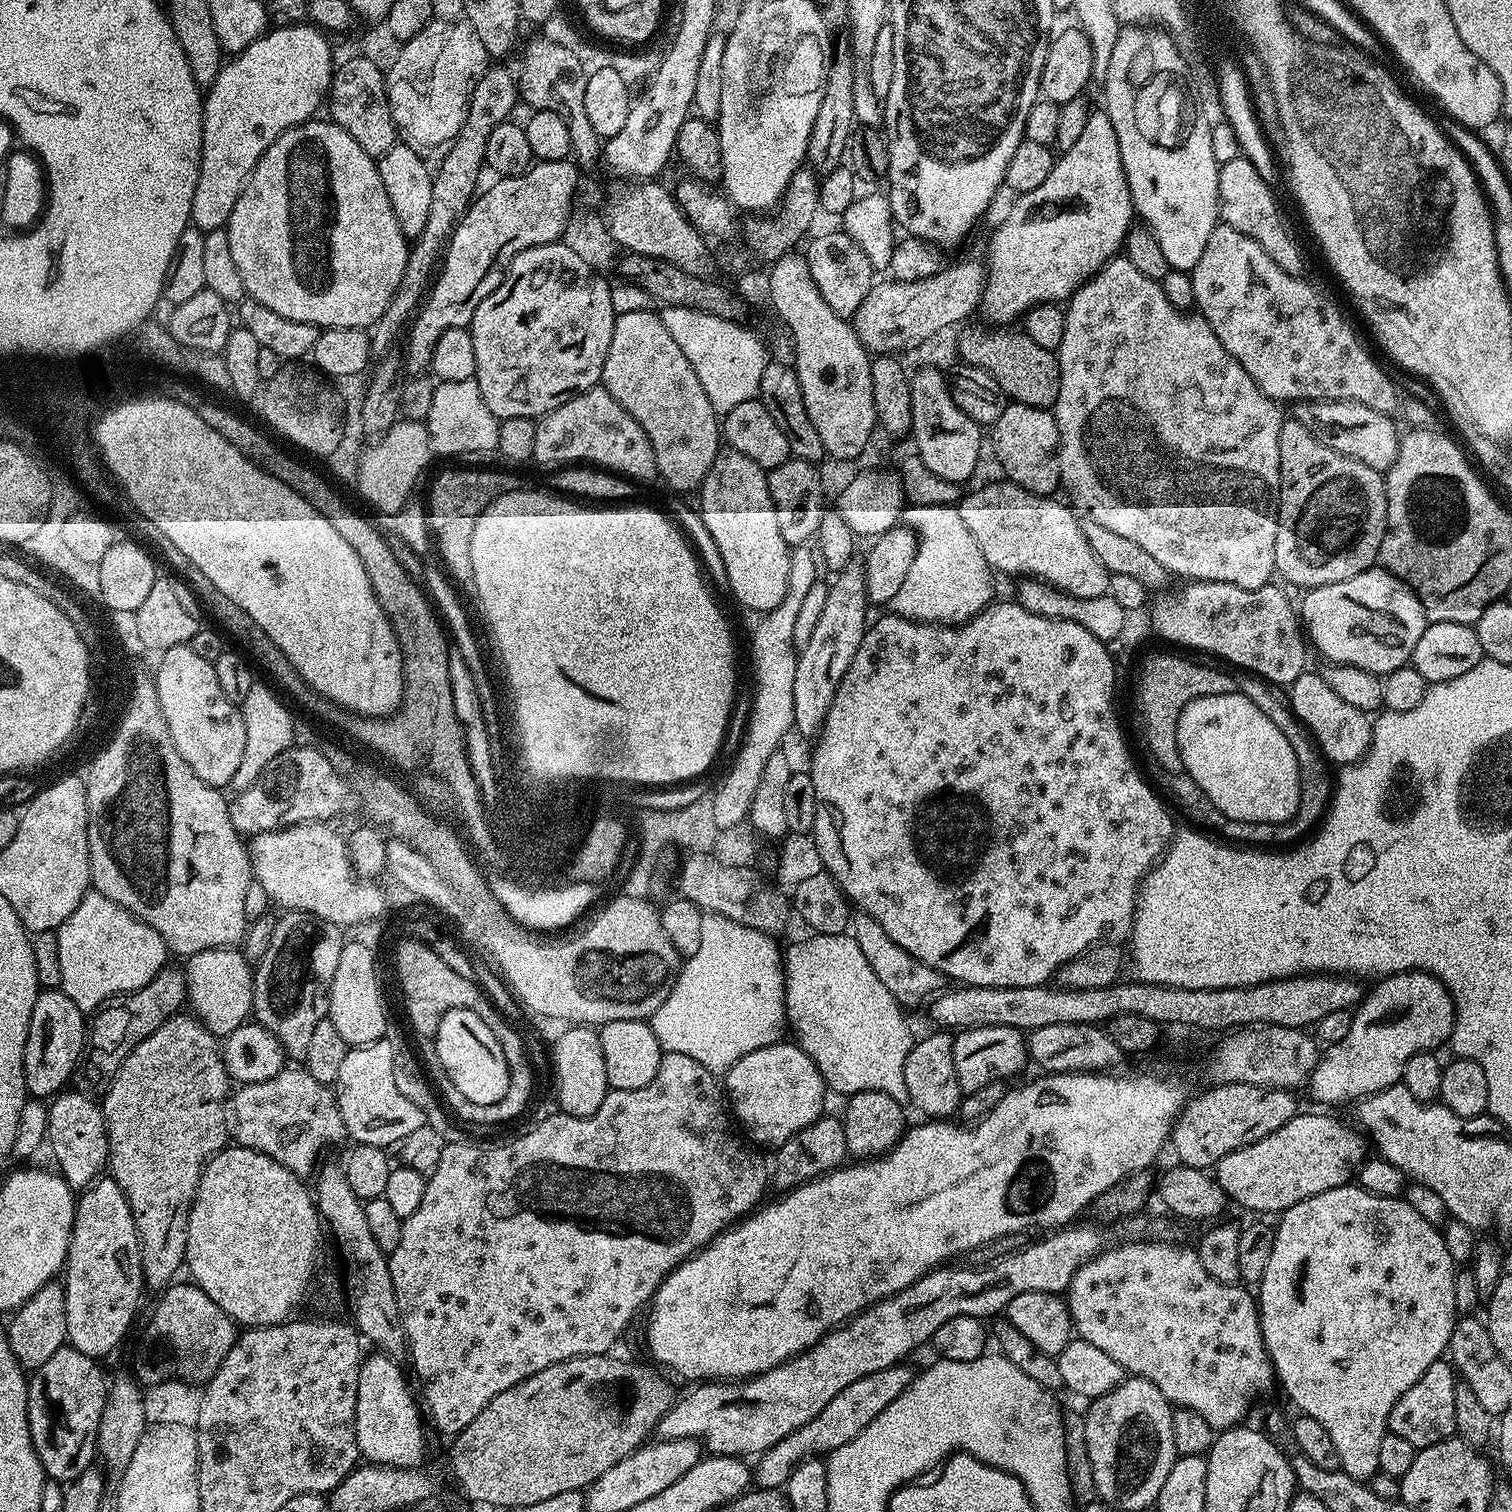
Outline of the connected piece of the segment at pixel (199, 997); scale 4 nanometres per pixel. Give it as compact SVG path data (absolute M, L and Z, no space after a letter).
M239 947L202 950L187 957L183 969L188 983L187 1007L205 1028L211 1030L213 1036L229 1036L234 1030L238 1030L238 1026L249 1023L252 1016L254 968Z

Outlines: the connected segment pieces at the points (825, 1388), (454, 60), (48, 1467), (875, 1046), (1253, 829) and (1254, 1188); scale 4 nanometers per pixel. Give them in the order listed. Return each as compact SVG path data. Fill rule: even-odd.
M1081 1222L1073 1223L1071 1226L1065 1226L1059 1230L1053 1231L1045 1240L1040 1240L1037 1244L1028 1244L1017 1247L1011 1252L1005 1252L997 1255L997 1260L992 1260L989 1264L984 1264L981 1268L952 1268L953 1266L941 1266L927 1272L922 1278L918 1278L918 1282L914 1282L910 1286L906 1286L906 1290L902 1290L893 1296L887 1296L885 1300L879 1300L878 1303L872 1304L870 1307L865 1308L864 1311L859 1312L853 1316L846 1324L841 1324L840 1327L832 1329L826 1333L823 1338L817 1342L813 1348L808 1348L804 1352L799 1352L792 1359L784 1364L774 1366L770 1370L766 1370L757 1376L750 1376L747 1380L739 1382L700 1382L695 1385L696 1388L693 1392L688 1392L684 1396L684 1400L677 1399L673 1403L672 1408L665 1414L665 1416L656 1424L655 1435L662 1440L677 1440L678 1438L686 1438L687 1440L694 1440L699 1442L709 1453L717 1456L739 1456L741 1458L759 1457L761 1452L770 1450L770 1446L774 1446L778 1442L782 1442L782 1438L786 1438L786 1434L794 1434L794 1430L798 1430L802 1426L806 1426L806 1422L810 1422L818 1414L822 1414L826 1402L830 1402L830 1398L834 1398L834 1394L842 1394L842 1390L846 1390L846 1386L850 1386L850 1382L858 1382L858 1378L866 1378L866 1374L874 1374L878 1370L886 1370L890 1366L907 1361L908 1355L911 1354L915 1348L920 1348L929 1343L934 1334L934 1330L938 1330L938 1326L942 1326L942 1322L950 1322L950 1318L958 1318L959 1316L978 1316L981 1318L989 1318L988 1316L995 1317L997 1314L1003 1313L1007 1309L1010 1302L1014 1302L1014 1298L1018 1298L1018 1294L1026 1294L1027 1292L1055 1292L1057 1294L1067 1293L1070 1282L1074 1278L1076 1271L1082 1267L1086 1262L1090 1262L1096 1256L1099 1256L1102 1249L1105 1247L1106 1241L1104 1236L1095 1228L1097 1225L1080 1224Z
M433 18L418 34L405 41L398 49L392 63L385 71L387 100L390 102L391 116L395 120L397 135L401 143L419 152L445 147L460 133L462 122L468 113L471 85L475 78L487 71L490 57L478 34L468 25L467 20L439 20Z
M65 1346L40 1368L31 1373L28 1382L28 1421L34 1450L44 1467L45 1477L52 1482L71 1482L87 1468L93 1467L97 1459L96 1439L98 1422L102 1422L102 1410L108 1401L109 1381L104 1380L104 1372L91 1356L82 1354L77 1348Z
M851 934L842 936L809 935L809 940L792 944L783 953L784 958L784 1010L786 1024L793 1032L795 1043L818 1066L825 1085L845 1097L855 1092L878 1090L890 1094L898 1103L907 1105L906 1058L914 1043L914 1035L908 1029L902 1005L882 986L882 978L874 974L870 962L862 955L862 949Z
M1313 742L1312 745L1306 749L1306 755L1300 761L1300 805L1296 813L1288 819L1285 824L1247 824L1246 822L1238 822L1226 818L1222 824L1222 830L1219 833L1225 841L1235 842L1240 846L1292 846L1297 842L1303 841L1323 821L1328 805L1331 801L1334 791L1334 772L1330 767L1330 761L1325 758L1324 753L1321 752L1317 744Z
M1301 1111L1294 1118L1290 1118L1286 1126L1278 1126L1274 1134L1266 1134L1266 1138L1223 1156L1214 1165L1214 1175L1218 1186L1222 1186L1225 1197L1231 1203L1233 1200L1234 1203L1241 1204L1252 1212L1279 1214L1314 1194L1322 1194L1326 1190L1334 1190L1349 1183L1366 1159L1364 1144L1366 1148L1365 1139L1362 1136L1360 1138L1342 1121L1335 1120L1332 1116L1315 1116L1312 1112Z

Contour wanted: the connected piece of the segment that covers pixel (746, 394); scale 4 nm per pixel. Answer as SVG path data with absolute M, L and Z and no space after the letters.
M664 308L662 319L682 354L686 354L686 362L694 366L694 374L698 374L698 382L702 382L702 390L706 390L706 398L710 398L717 413L729 412L738 402L759 397L762 370L770 363L770 356L763 342L750 329L743 328L743 323L689 308Z

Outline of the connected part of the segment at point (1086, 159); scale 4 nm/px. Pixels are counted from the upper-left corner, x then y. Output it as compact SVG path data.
M1093 111L1078 142L1074 142L1074 146L1070 146L1070 150L1063 152L1053 163L1050 178L1046 178L1038 190L1017 195L1015 200L1016 205L997 226L988 244L982 313L988 319L985 321L996 326L1011 325L1011 320L1019 321L1042 304L1060 304L1071 300L1096 271L1123 249L1128 229L1134 224L1134 209L1122 166L1122 154L1118 154L1118 134L1114 134L1108 113Z

